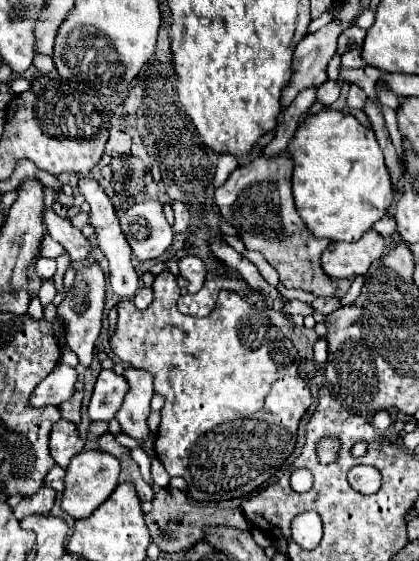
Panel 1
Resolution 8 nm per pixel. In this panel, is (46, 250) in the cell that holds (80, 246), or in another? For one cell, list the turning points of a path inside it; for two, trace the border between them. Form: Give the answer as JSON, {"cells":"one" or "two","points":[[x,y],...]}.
{"cells":"two","points":[[46,233],[49,233],[50,237],[54,238],[54,241],[59,242],[59,244],[61,244],[61,246],[64,248],[64,250]]}

